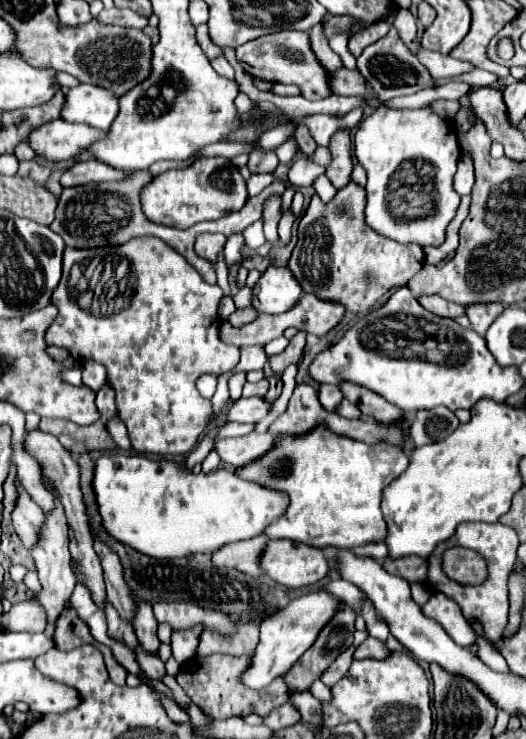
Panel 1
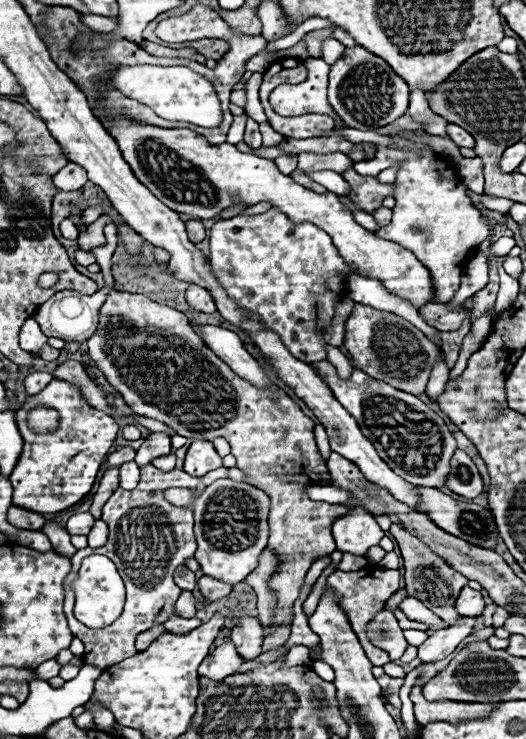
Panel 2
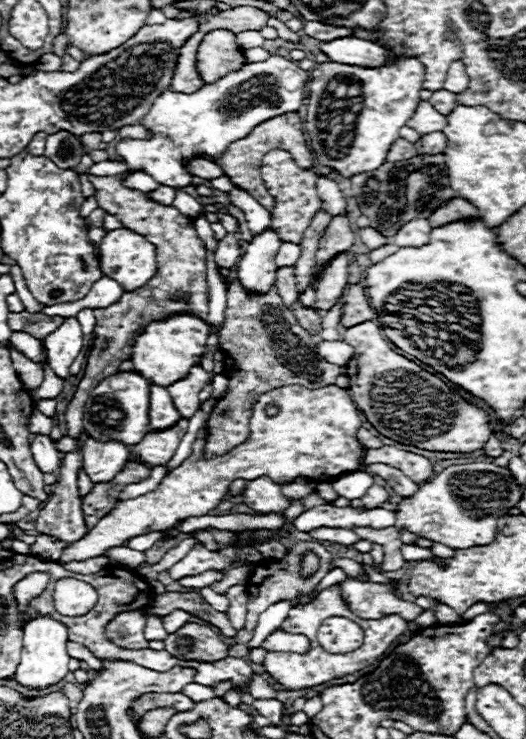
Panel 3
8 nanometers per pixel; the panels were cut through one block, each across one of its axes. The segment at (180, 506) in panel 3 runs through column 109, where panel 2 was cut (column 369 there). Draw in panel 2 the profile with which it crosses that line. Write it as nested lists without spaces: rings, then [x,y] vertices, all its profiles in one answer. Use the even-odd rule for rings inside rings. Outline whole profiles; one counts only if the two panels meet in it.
[[[362,508],[338,518],[332,524],[332,534],[336,550],[354,556],[366,556],[366,552],[372,546],[378,546],[384,538],[384,530],[378,526],[374,516],[370,516],[370,512],[362,512]]]

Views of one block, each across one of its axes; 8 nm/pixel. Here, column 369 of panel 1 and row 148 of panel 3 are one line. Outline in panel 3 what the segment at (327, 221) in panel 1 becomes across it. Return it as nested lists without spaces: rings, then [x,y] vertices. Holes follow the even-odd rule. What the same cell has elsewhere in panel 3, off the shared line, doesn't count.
[[[288,112],[288,114],[282,114],[282,116],[276,116],[276,118],[270,118],[262,124],[258,124],[246,138],[240,138],[236,142],[232,142],[222,156],[218,158],[212,158],[212,156],[204,156],[208,160],[214,160],[216,164],[220,164],[222,172],[236,184],[240,186],[242,190],[250,192],[254,196],[254,200],[258,200],[258,204],[262,204],[268,212],[272,212],[274,208],[274,198],[268,194],[264,182],[262,182],[262,158],[268,150],[274,150],[274,148],[280,148],[280,150],[288,150],[294,160],[302,166],[302,168],[312,168],[314,166],[314,156],[312,156],[312,150],[310,146],[306,144],[306,138],[304,138],[304,132],[302,132],[302,118],[298,112]]]

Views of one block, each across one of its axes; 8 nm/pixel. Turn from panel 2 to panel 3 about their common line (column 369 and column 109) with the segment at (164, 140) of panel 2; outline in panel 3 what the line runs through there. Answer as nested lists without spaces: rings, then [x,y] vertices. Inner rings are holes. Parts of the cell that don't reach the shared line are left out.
[[[116,228],[106,232],[106,236],[100,242],[100,256],[102,256],[102,270],[108,278],[114,278],[118,284],[122,284],[124,290],[134,290],[146,284],[156,274],[156,250],[154,244],[150,244],[142,234],[136,234],[128,228]]]

